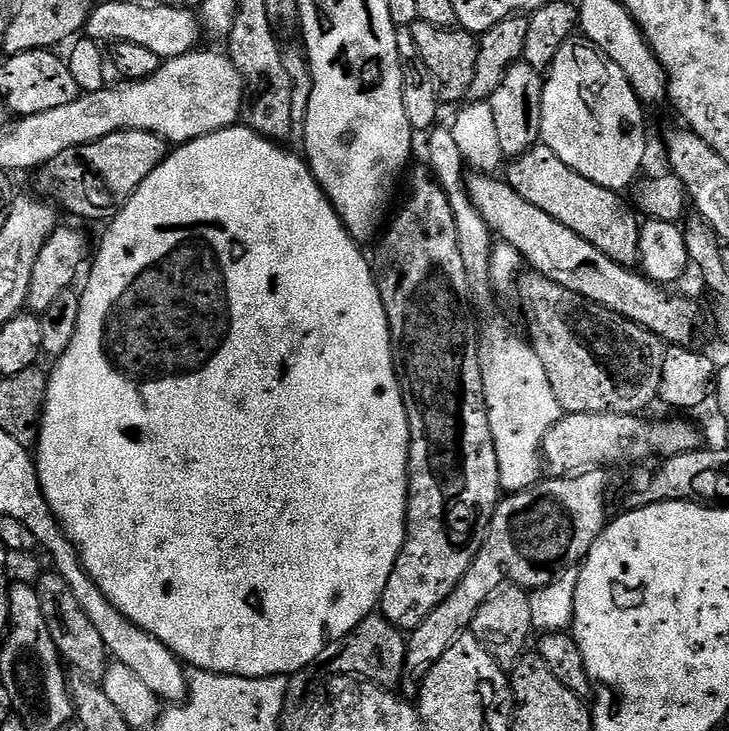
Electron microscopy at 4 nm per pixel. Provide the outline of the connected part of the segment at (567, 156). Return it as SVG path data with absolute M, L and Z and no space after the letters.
M573 38L554 54L543 81L542 143L554 150L568 168L590 178L590 182L618 193L631 189L641 175L648 136L644 133L645 105L634 94L626 74L607 60L599 48L583 38Z

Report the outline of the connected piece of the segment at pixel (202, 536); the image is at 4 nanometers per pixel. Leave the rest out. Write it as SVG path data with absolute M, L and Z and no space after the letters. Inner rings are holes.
M243 126L223 128L214 134L206 134L188 144L173 147L163 162L149 174L134 190L126 206L113 216L107 225L108 233L100 244L100 253L91 261L87 269L88 281L80 292L78 310L78 330L66 350L50 368L48 393L44 403L44 415L40 418L40 438L34 445L36 473L42 494L50 510L60 523L68 541L76 548L82 566L90 578L102 590L102 594L120 613L132 620L134 626L146 630L158 642L162 642L176 655L176 659L201 672L216 672L220 676L241 676L242 678L266 678L267 676L287 676L313 667L326 649L341 640L362 618L377 611L386 582L396 565L398 554L404 545L404 533L408 518L408 447L410 446L410 426L406 406L402 398L400 383L392 361L392 339L388 329L386 310L378 294L376 279L372 276L372 265L367 255L360 253L361 245L352 239L344 224L338 218L328 196L320 189L312 177L312 171L299 155L287 152L277 141L259 136L252 129Z

